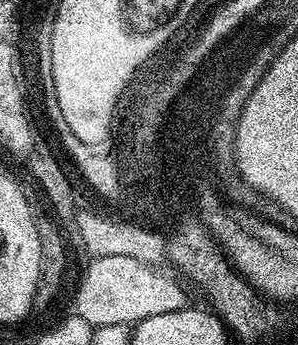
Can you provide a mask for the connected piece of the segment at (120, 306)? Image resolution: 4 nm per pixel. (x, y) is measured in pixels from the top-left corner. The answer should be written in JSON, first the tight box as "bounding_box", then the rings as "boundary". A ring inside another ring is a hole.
{"bounding_box":[72,255,186,328],"boundary":[[[136,255],[99,257],[88,262],[90,264],[86,266],[77,284],[77,293],[73,296],[72,311],[94,328],[116,324],[132,326],[143,318],[155,318],[155,314],[171,314],[171,310],[186,307],[186,285],[176,275],[164,276],[148,268],[143,261],[136,260]]]}

